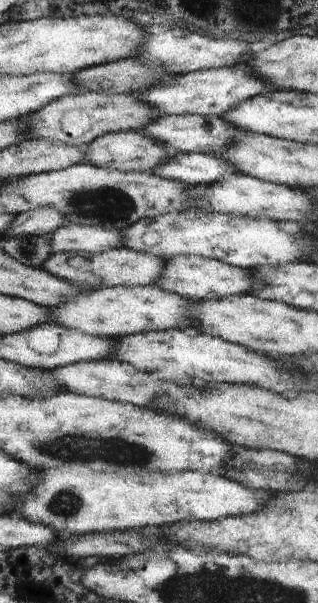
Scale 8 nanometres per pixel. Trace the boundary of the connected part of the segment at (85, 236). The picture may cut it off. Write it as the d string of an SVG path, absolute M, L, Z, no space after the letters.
M66 223L59 226L51 235L52 253L95 253L121 244L121 231L103 229L90 225Z

